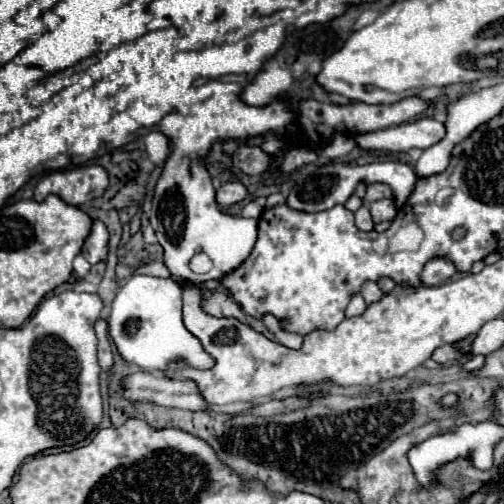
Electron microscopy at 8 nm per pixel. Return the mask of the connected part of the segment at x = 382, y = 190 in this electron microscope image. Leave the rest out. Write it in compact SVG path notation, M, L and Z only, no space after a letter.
M371 184L371 186L367 188L367 198L365 198L365 202L367 202L367 200L369 200L369 202L375 202L375 200L381 200L381 198L393 198L391 188L389 188L387 184Z

